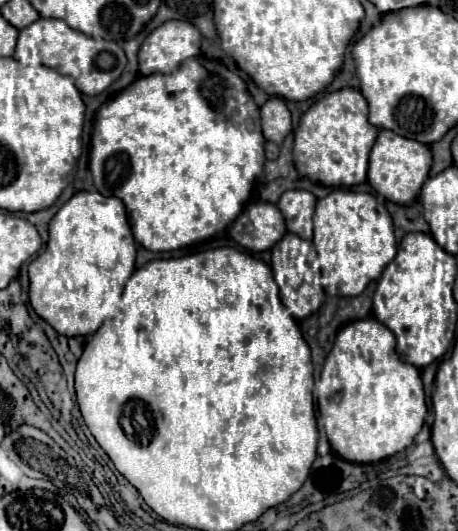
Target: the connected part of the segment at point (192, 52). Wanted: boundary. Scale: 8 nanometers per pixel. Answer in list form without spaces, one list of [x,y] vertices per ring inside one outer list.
[[[166,21],[140,45],[140,75],[172,73],[188,59],[200,55],[200,31],[186,21]]]

